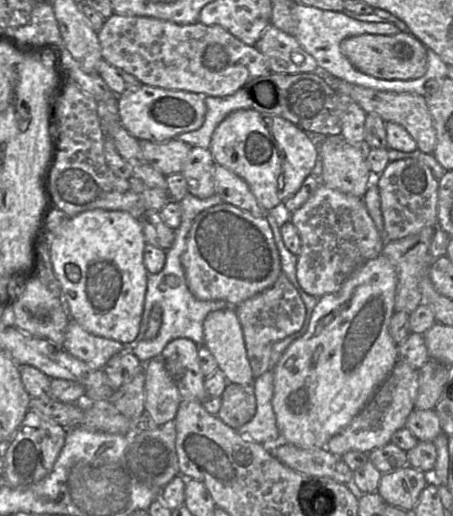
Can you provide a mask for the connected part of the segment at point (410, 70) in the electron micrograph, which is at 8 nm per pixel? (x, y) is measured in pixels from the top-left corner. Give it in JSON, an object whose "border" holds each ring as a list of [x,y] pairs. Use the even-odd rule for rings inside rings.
{"border":[[[411,33],[395,35],[362,34],[344,39],[341,52],[362,73],[383,80],[415,80],[427,71],[427,48]]]}

